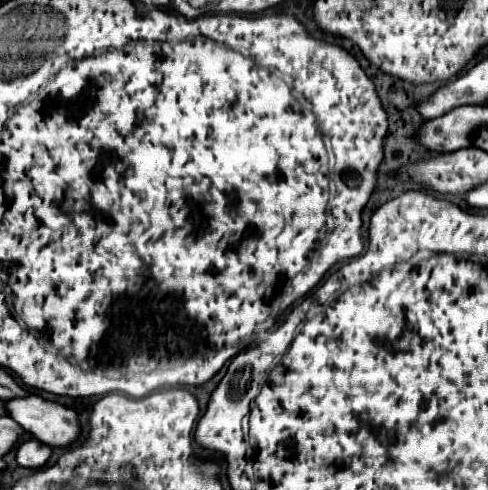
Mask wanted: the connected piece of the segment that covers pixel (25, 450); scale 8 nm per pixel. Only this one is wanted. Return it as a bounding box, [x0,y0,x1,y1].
[16,439,52,469]

